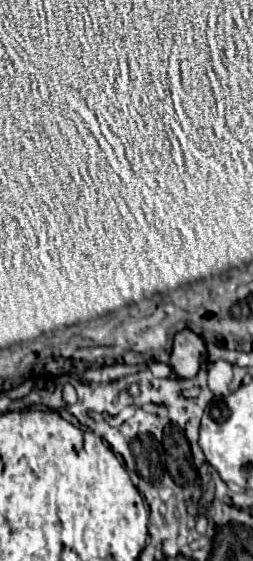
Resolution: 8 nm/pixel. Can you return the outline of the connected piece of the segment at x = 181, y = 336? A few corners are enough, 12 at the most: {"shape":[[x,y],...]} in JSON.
{"shape":[[186,328],[174,336],[170,366],[194,378],[206,360],[206,344]]}

